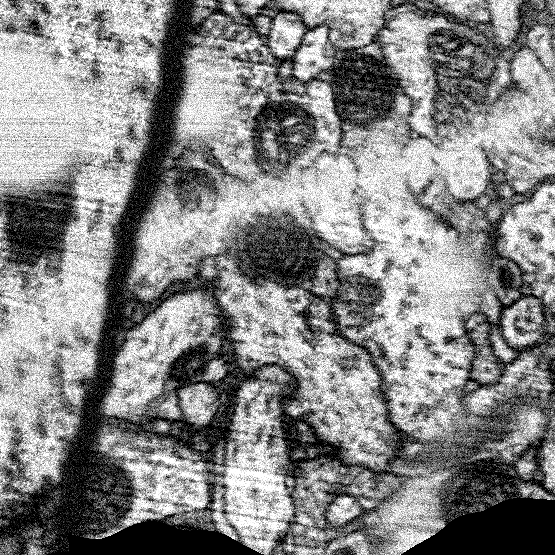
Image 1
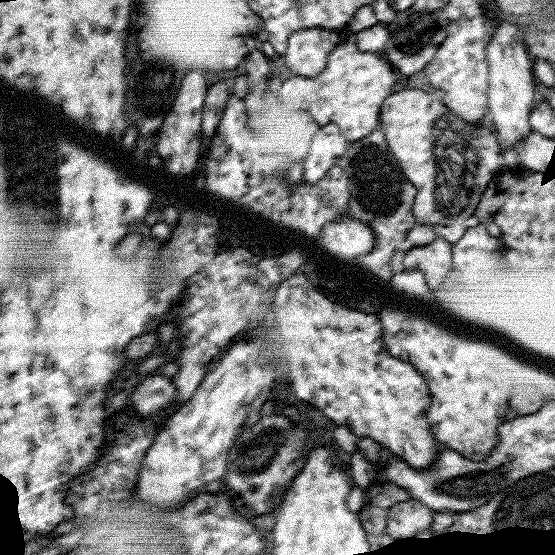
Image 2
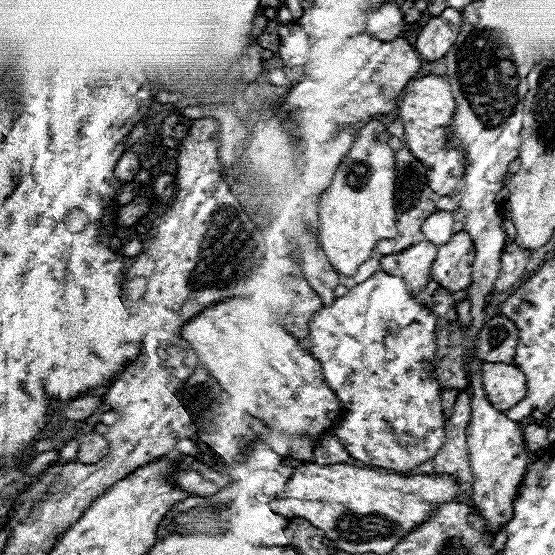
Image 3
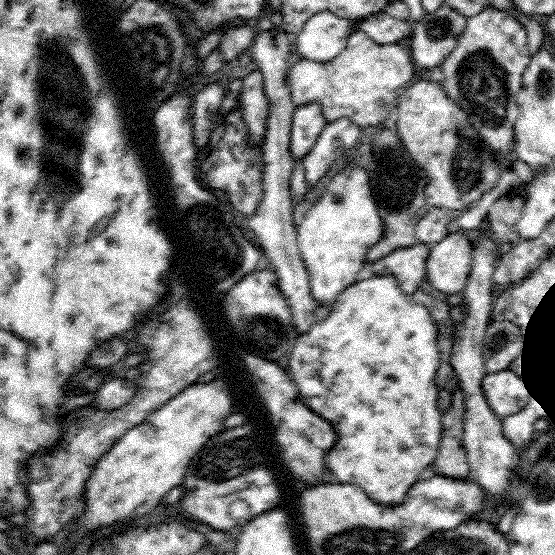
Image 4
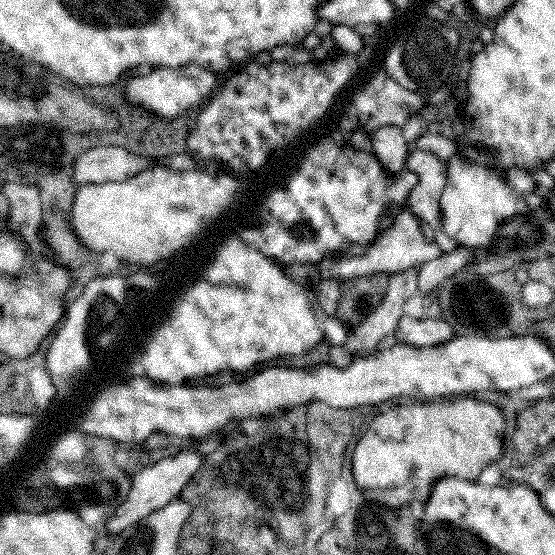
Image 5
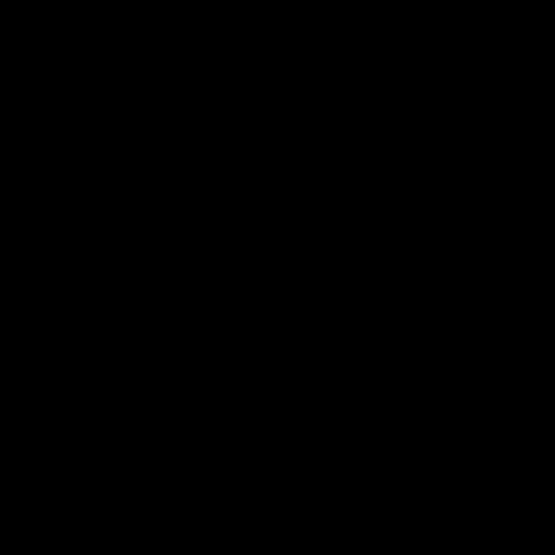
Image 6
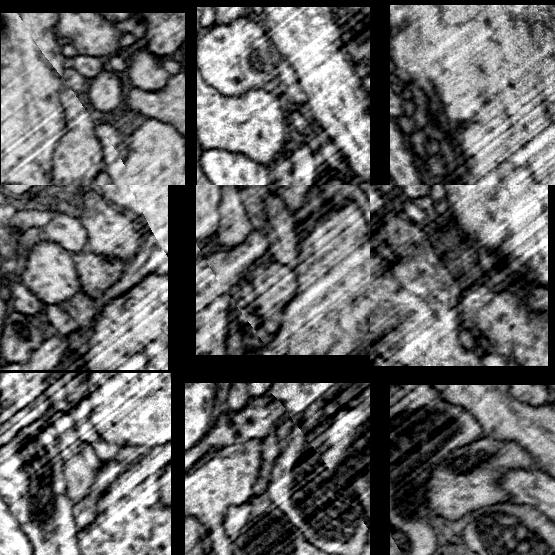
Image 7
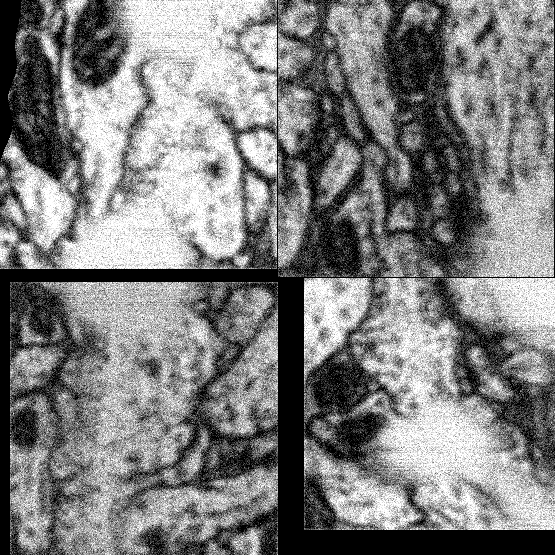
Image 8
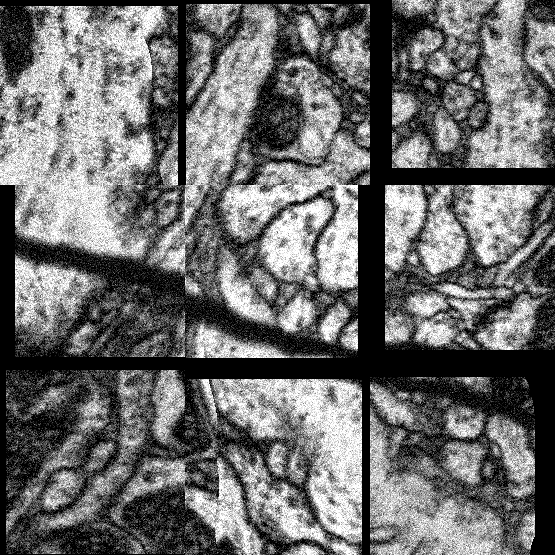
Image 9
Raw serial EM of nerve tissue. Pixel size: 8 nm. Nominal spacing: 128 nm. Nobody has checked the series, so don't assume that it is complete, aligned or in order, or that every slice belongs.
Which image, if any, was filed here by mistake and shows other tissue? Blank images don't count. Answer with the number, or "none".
5

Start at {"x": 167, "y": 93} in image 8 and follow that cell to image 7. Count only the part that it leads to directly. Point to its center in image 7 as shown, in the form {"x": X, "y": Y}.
{"x": 76, "y": 159}

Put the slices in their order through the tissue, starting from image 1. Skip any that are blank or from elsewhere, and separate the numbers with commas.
1, 2, 4, 3, 8, 7, 9

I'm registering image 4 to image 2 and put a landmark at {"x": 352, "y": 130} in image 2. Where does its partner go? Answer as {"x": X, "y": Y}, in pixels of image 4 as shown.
{"x": 371, "y": 110}

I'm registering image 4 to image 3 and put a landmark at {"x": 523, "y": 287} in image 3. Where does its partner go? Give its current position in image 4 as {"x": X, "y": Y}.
{"x": 520, "y": 296}

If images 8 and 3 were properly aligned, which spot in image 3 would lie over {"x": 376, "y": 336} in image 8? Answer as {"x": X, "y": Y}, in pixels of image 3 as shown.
{"x": 163, "y": 357}

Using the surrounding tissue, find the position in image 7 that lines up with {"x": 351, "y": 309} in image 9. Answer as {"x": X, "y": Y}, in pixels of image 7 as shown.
{"x": 127, "y": 215}

